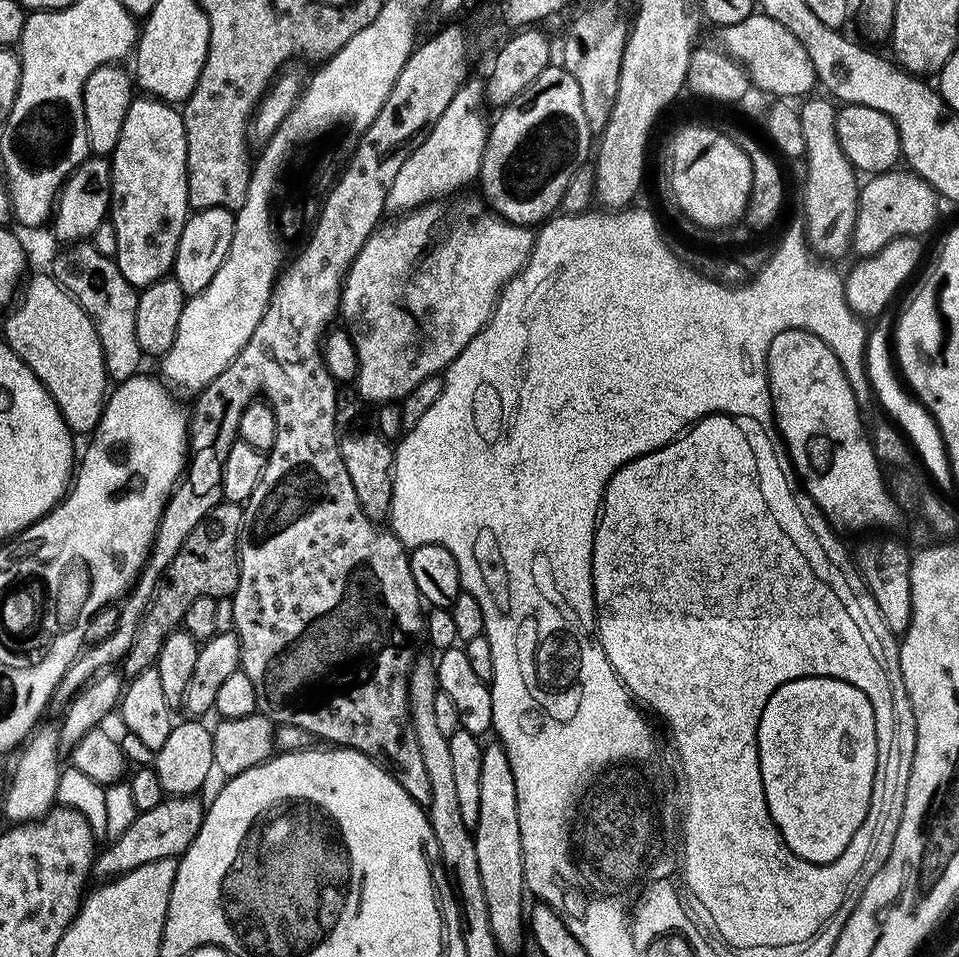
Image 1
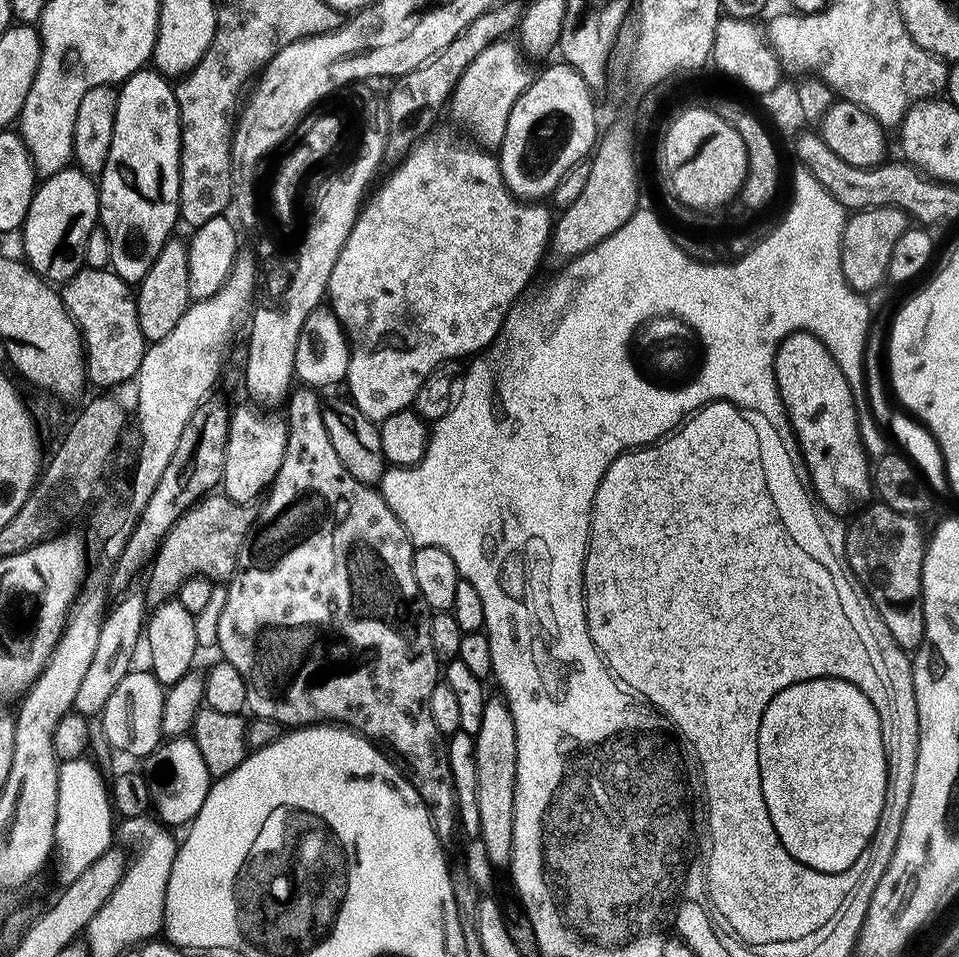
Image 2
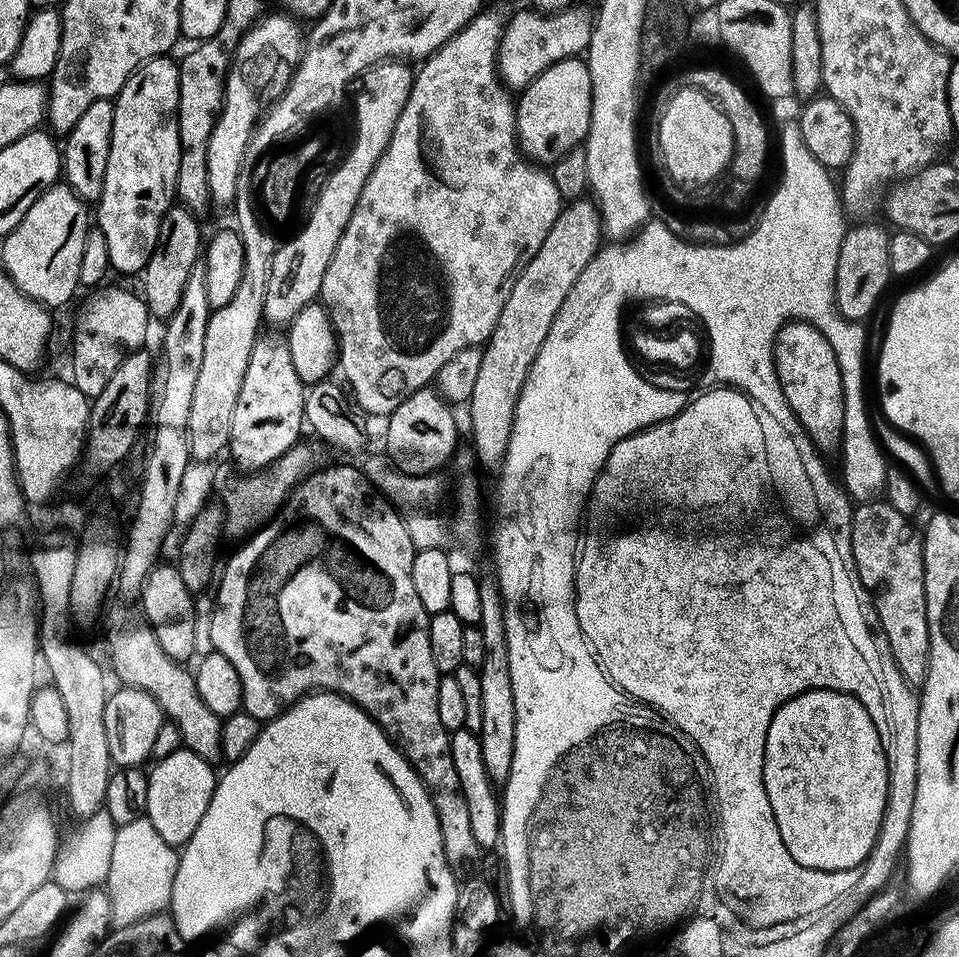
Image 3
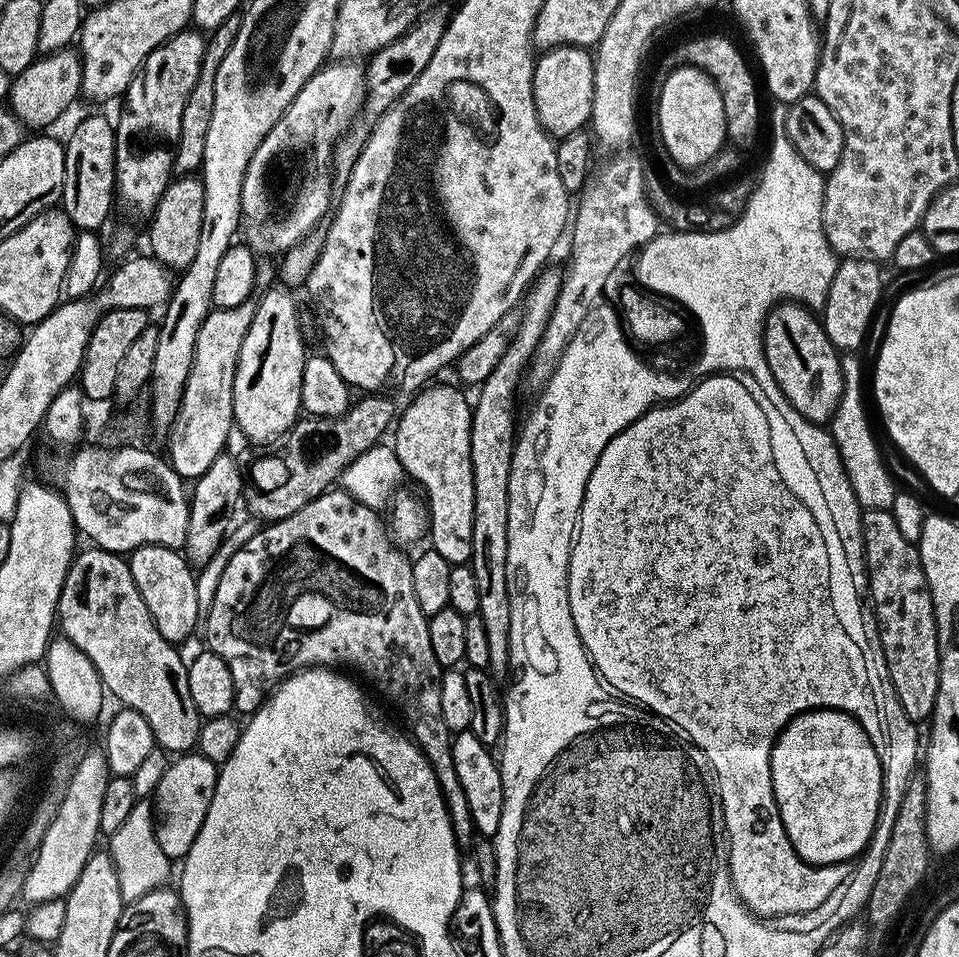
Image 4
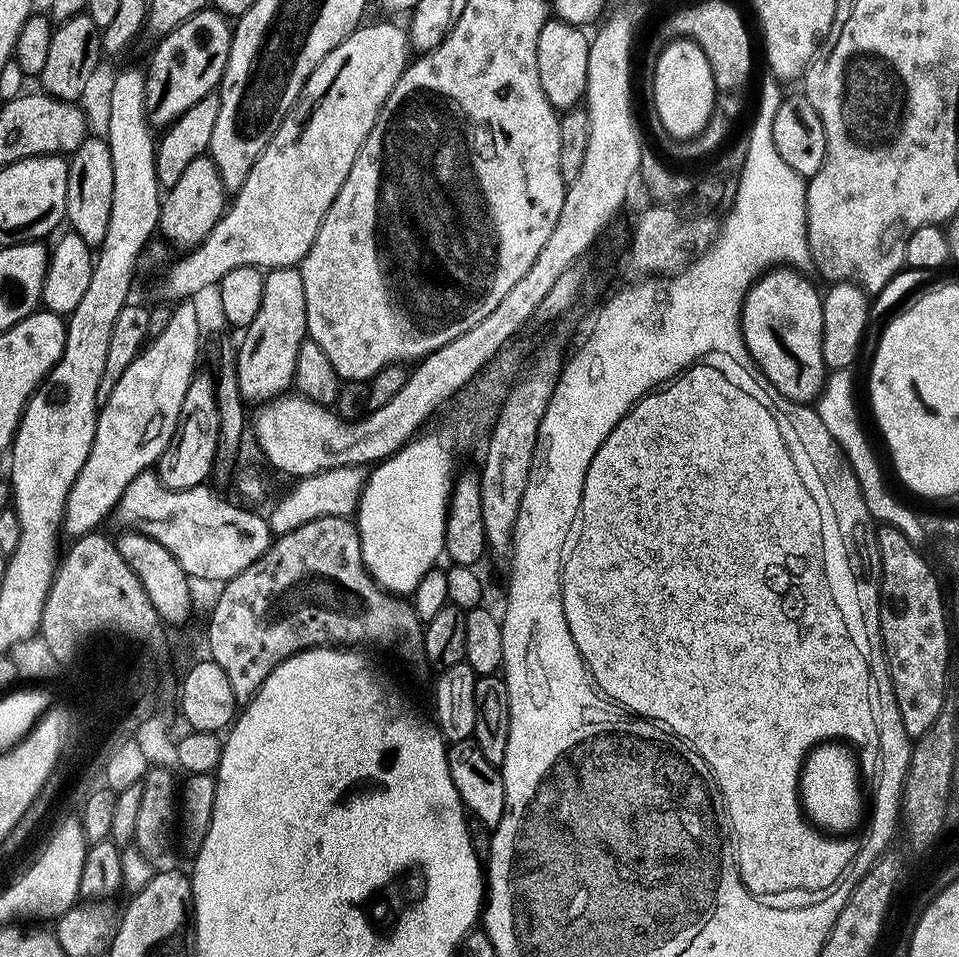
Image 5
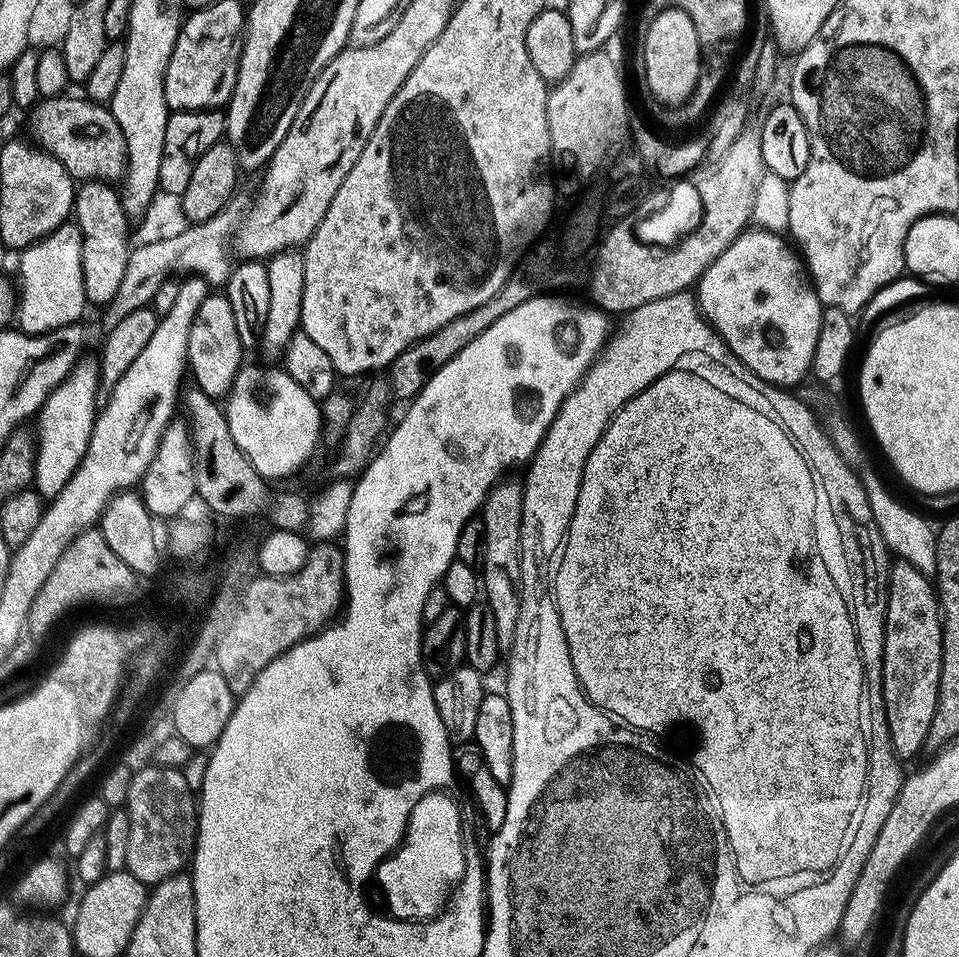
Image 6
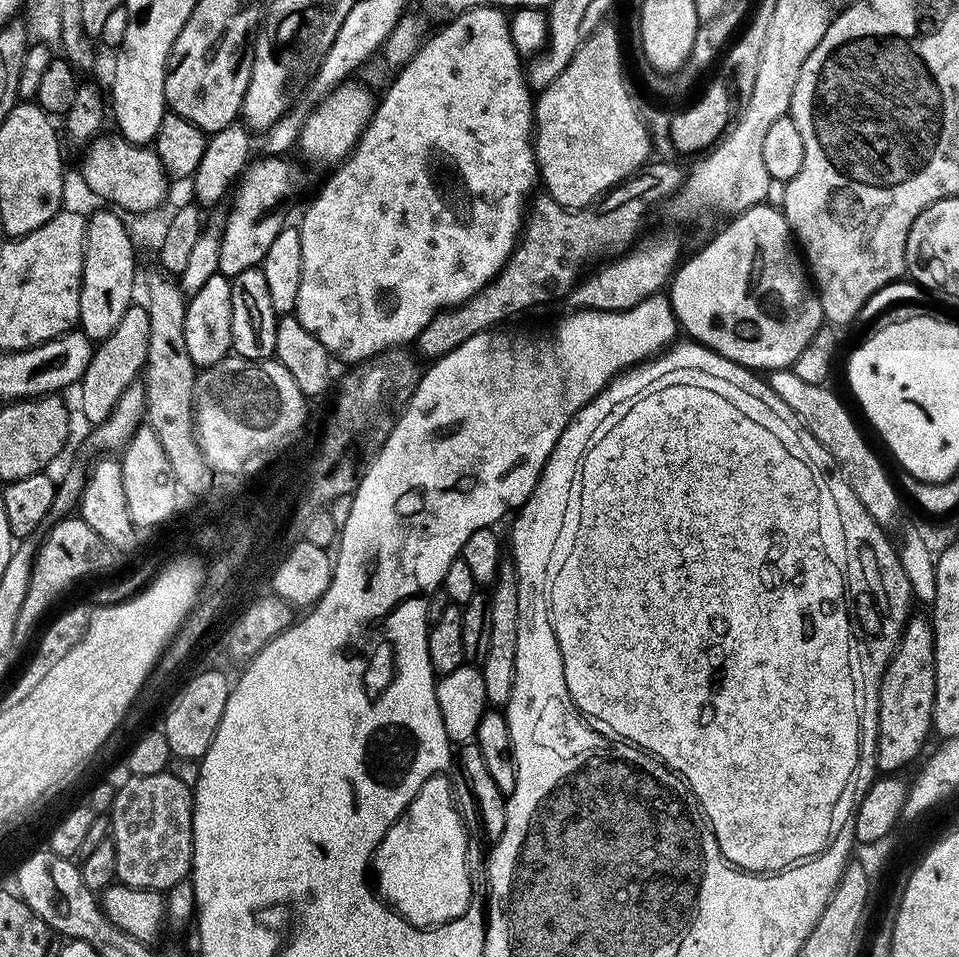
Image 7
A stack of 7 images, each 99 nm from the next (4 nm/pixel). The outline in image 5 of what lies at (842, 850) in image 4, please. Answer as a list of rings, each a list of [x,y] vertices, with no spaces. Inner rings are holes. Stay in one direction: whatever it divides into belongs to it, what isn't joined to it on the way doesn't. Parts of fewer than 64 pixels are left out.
[[[829,742],[820,744],[808,753],[808,757],[804,762],[804,768],[800,773],[800,804],[806,817],[821,831],[842,836],[861,825],[864,809],[862,810],[862,792],[859,789],[860,784],[859,763],[853,751],[843,743]]]

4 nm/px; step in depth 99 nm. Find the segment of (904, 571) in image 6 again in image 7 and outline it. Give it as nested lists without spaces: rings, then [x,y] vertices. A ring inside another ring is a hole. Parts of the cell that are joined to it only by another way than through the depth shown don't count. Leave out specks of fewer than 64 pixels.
[[[913,615],[907,626],[904,628],[904,633],[900,639],[900,645],[896,648],[896,653],[892,656],[892,661],[887,664],[886,670],[882,674],[882,682],[880,683],[880,693],[878,694],[878,746],[876,747],[876,767],[884,774],[900,774],[903,773],[903,768],[907,764],[912,764],[916,759],[921,759],[920,751],[924,748],[924,743],[927,742],[928,736],[933,735],[932,731],[932,715],[934,714],[934,634],[932,633],[932,622],[927,615]]]

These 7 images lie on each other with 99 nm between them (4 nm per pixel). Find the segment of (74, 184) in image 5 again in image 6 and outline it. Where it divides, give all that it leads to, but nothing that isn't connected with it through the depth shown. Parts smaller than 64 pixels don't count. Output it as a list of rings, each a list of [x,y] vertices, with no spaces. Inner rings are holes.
[[[80,198],[75,201],[74,223],[80,227],[82,234],[84,295],[89,305],[106,306],[118,294],[118,286],[122,286],[130,251],[127,215],[129,216],[129,213],[119,199],[83,200]]]

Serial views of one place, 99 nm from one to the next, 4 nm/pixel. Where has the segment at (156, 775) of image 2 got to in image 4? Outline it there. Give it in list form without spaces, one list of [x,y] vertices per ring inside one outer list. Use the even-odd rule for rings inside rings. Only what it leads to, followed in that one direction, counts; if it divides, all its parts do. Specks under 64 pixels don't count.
[[[199,752],[185,753],[169,763],[154,793],[156,837],[169,860],[182,860],[192,849],[209,812],[218,776],[218,766]]]

